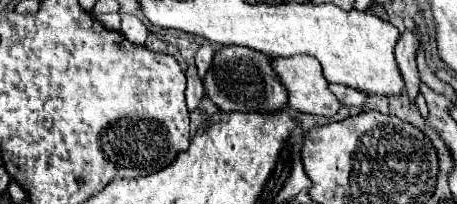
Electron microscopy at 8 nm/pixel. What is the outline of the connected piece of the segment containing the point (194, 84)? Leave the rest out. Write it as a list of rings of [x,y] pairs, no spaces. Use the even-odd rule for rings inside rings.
[[[187,66],[185,76],[187,76],[187,92],[185,92],[185,96],[187,96],[187,108],[195,110],[197,104],[199,104],[199,100],[205,94],[205,90],[203,90],[203,84],[201,84],[201,78],[199,78],[195,66]]]

